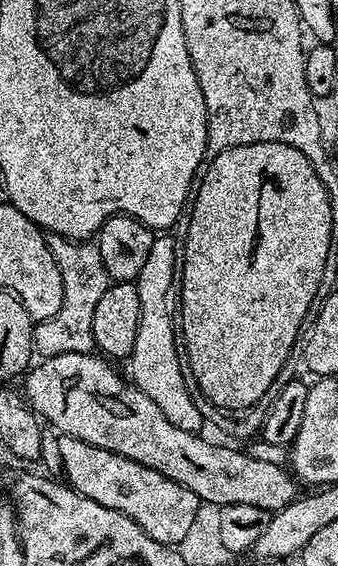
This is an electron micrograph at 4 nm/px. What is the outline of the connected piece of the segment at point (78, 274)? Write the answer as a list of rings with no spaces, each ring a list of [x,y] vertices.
[[[49,235],[47,242],[59,265],[59,273],[63,273],[63,305],[55,317],[34,326],[34,352],[41,357],[63,353],[88,355],[94,350],[91,321],[95,305],[99,305],[99,297],[103,297],[111,282],[103,265],[103,257],[99,257],[99,249],[93,241],[74,241],[64,239],[61,235]]]

